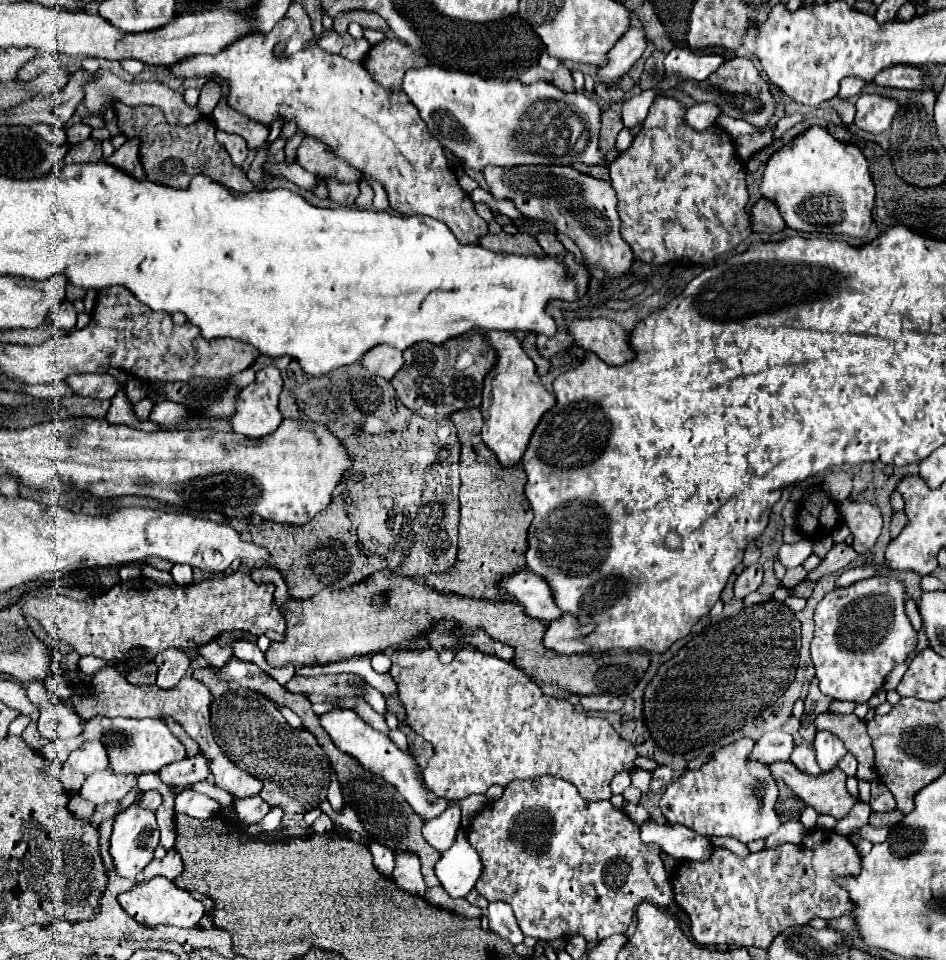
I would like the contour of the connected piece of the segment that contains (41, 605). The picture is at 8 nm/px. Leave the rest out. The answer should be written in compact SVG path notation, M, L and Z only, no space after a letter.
M241 564L231 576L211 578L201 584L163 588L147 578L137 578L113 586L95 600L73 602L65 596L21 598L25 616L33 616L45 632L69 644L79 656L97 656L121 664L133 646L149 650L149 656L169 646L179 650L199 650L225 630L249 630L261 636L265 630L283 630L285 620L273 604L273 584L255 584L249 568Z

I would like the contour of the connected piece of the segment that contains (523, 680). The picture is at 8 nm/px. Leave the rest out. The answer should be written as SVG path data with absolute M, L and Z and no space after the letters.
M401 648L393 654L391 674L397 678L409 726L435 748L435 756L429 760L423 776L427 788L439 798L463 800L471 794L485 794L493 784L507 786L513 780L533 780L553 774L577 786L585 800L609 800L611 778L621 770L633 770L635 748L605 718L585 716L575 712L569 702L545 696L521 670L501 662L501 658L477 650L459 650L451 664L441 664L435 650L413 652L411 648Z

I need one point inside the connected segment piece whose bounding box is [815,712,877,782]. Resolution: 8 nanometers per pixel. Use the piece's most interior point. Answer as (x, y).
(848, 727)

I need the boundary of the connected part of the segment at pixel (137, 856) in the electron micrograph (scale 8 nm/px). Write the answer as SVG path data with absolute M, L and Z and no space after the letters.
M129 806L125 812L115 816L113 834L109 838L109 854L113 858L113 872L121 878L135 880L135 876L153 860L153 852L159 844L159 828L155 822L155 814L145 808Z

